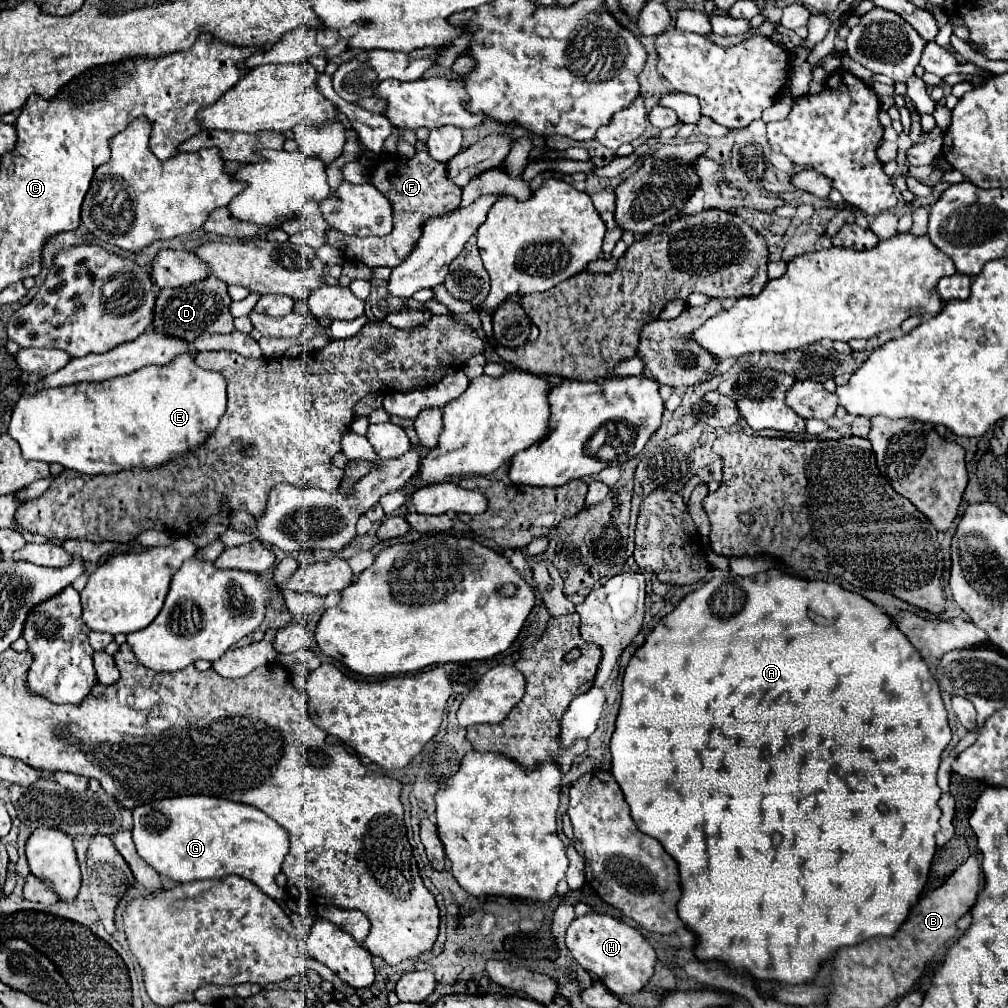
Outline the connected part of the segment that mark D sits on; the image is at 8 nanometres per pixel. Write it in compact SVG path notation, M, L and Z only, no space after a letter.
M209 276L201 282L187 284L181 288L163 288L159 290L157 304L155 304L155 318L153 318L153 330L171 338L185 340L189 346L195 342L195 338L203 334L229 334L235 330L233 316L229 312L231 296L227 294L227 284L219 282L219 278Z

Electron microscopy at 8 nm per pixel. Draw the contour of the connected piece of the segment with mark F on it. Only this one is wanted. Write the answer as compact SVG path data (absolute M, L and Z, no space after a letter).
M417 140L415 144L415 156L409 160L401 158L381 158L375 162L373 168L373 180L371 180L381 194L387 196L387 200L393 206L393 232L383 236L383 238L361 238L361 236L347 236L337 230L327 230L327 244L337 248L345 260L351 262L363 262L369 268L377 266L387 266L395 268L411 248L415 246L419 234L421 234L421 224L431 218L445 214L445 210L453 210L461 204L461 188L447 178L447 162L437 162L429 156L427 142Z

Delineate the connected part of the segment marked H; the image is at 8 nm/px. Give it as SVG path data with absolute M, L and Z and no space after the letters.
M587 914L575 918L567 928L565 942L573 958L615 994L633 994L641 990L653 976L653 966L657 962L653 946L639 930L613 916Z

